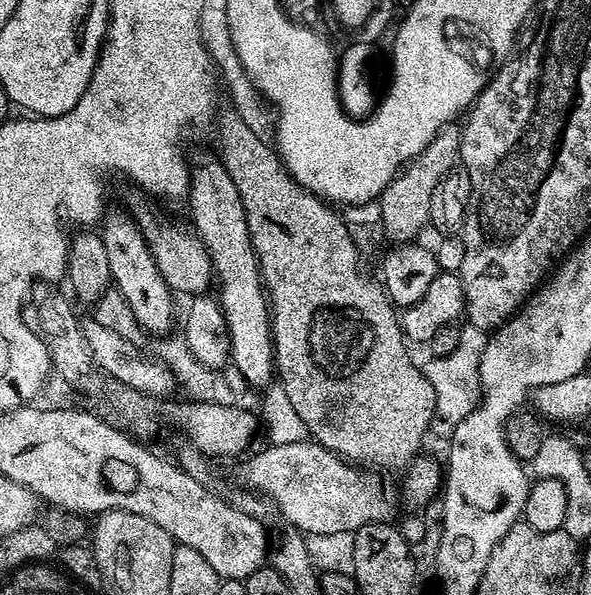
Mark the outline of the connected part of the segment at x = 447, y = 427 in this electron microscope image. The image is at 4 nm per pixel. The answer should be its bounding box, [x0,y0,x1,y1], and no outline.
[423,323,487,435]

